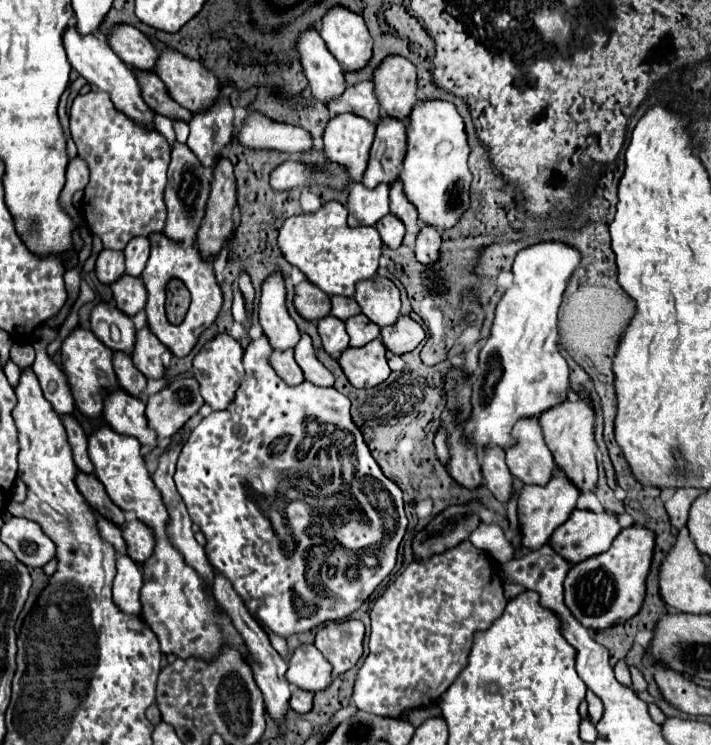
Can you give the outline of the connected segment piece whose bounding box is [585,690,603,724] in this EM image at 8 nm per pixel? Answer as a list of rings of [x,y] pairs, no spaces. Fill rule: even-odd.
[[[587,690],[585,700],[587,700],[587,704],[589,704],[589,720],[591,720],[593,724],[597,724],[597,722],[599,722],[599,716],[603,714],[603,704],[601,704],[601,700],[595,698],[595,694],[589,692],[589,690]]]

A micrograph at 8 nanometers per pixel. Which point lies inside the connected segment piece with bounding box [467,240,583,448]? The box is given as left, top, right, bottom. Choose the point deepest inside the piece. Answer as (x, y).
(521, 373)

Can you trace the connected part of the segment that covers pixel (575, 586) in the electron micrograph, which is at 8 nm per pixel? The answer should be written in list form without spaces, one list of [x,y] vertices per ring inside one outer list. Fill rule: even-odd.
[[[629,526],[619,532],[607,552],[591,556],[571,566],[565,578],[565,604],[571,614],[593,630],[603,630],[633,618],[645,598],[645,582],[655,550],[655,534],[641,526]]]

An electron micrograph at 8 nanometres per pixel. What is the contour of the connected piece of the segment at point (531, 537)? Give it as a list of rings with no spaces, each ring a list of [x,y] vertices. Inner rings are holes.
[[[555,468],[551,480],[545,486],[537,486],[537,484],[523,486],[519,496],[519,524],[521,524],[523,544],[535,550],[535,548],[541,548],[545,542],[549,542],[553,530],[559,528],[575,510],[579,494],[581,494],[579,488],[575,488],[571,478],[561,468]]]

